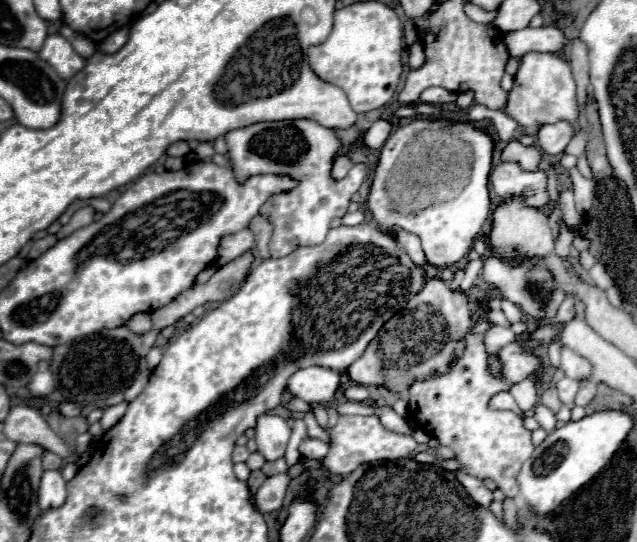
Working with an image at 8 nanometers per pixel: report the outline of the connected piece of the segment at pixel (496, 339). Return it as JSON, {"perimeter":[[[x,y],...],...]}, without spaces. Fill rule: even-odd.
{"perimeter":[[[492,323],[492,331],[488,331],[488,335],[484,337],[484,343],[488,343],[488,351],[492,351],[492,355],[496,355],[496,351],[500,351],[500,347],[504,347],[510,341],[516,341],[518,335],[522,335],[516,331],[518,329],[508,329],[498,323]]]}

